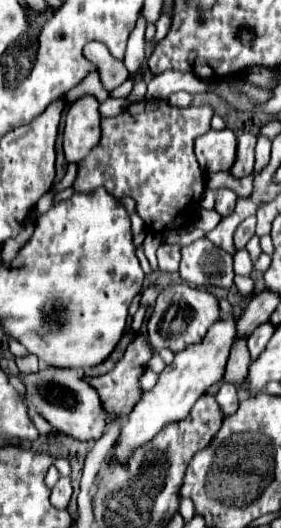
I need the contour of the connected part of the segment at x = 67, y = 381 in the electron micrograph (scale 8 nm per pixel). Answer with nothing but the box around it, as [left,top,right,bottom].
[22,368,106,440]

